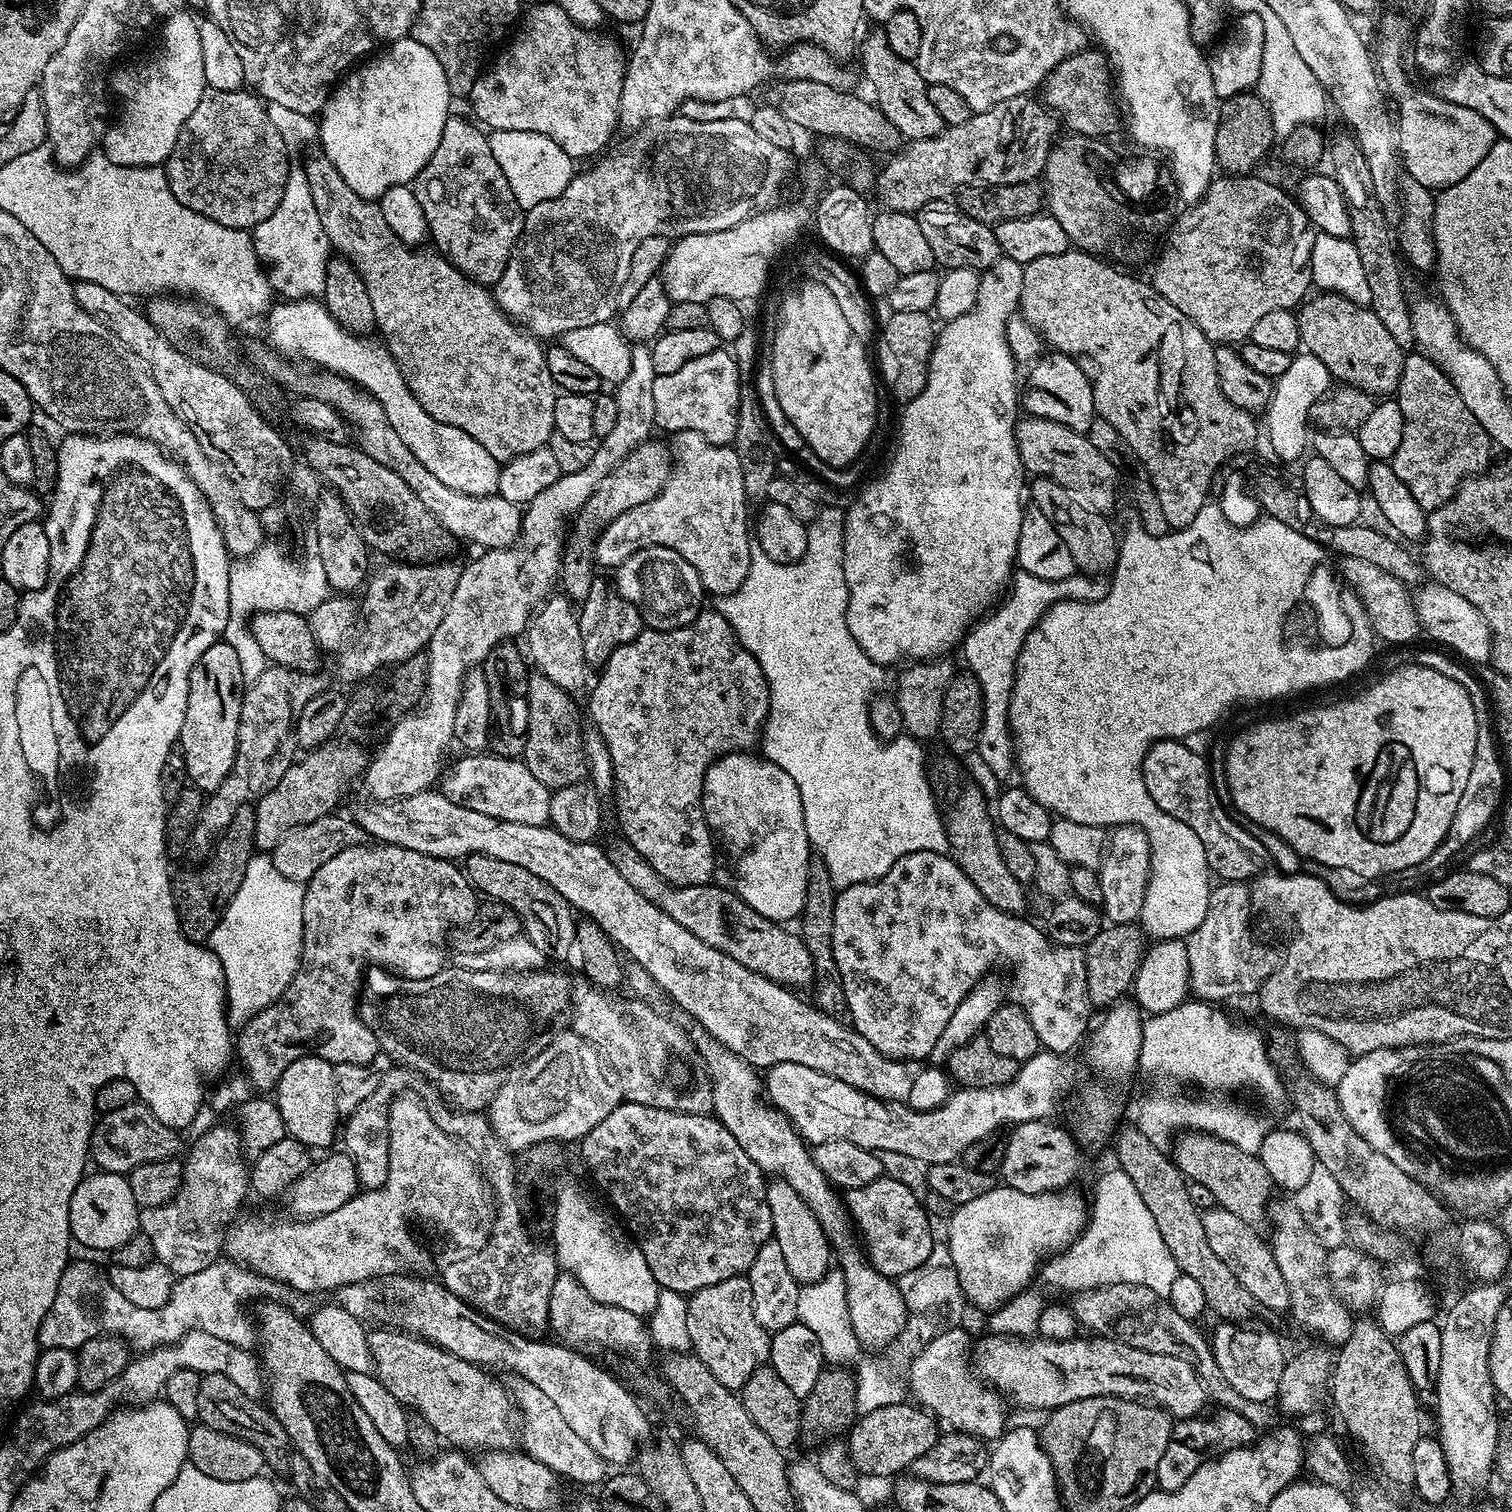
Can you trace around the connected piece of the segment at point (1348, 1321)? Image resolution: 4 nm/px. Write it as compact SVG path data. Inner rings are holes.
M1286 1198L1281 1204L1273 1203L1270 1208L1270 1224L1272 1220L1272 1236L1270 1235L1270 1247L1274 1258L1278 1262L1278 1270L1282 1270L1282 1278L1286 1278L1290 1290L1290 1313L1308 1332L1313 1332L1313 1337L1319 1338L1325 1345L1339 1346L1350 1338L1350 1330L1354 1323L1352 1309L1343 1304L1339 1296L1332 1289L1328 1281L1328 1249L1324 1248L1313 1230L1310 1230L1302 1214L1297 1210L1291 1199Z

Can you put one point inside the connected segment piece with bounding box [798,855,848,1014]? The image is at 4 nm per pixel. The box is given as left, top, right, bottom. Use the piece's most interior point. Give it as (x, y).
(816, 923)

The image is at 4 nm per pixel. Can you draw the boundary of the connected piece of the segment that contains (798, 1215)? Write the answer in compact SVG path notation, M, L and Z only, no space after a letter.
M772 1178L767 1181L767 1185L766 1202L770 1206L772 1239L782 1246L782 1259L786 1261L786 1267L801 1286L818 1282L828 1275L834 1264L834 1249L828 1236L822 1230L814 1210L806 1206L802 1194L798 1194L790 1182Z

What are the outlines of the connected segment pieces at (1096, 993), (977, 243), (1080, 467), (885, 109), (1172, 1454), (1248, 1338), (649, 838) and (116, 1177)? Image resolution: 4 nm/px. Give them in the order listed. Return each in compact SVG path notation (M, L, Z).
M1139 923L1108 924L1101 927L1099 934L1084 948L1086 988L1090 1002L1097 1009L1111 1009L1129 995L1146 953L1144 940L1146 933Z
M951 199L926 202L926 206L922 206L920 211L915 213L915 218L918 226L922 226L922 235L927 238L930 250L934 250L934 258L941 269L987 270L991 268L993 262L1001 259L1002 253L998 246L995 227L970 218L970 214L966 214L959 203Z
M1025 415L1016 421L1016 445L1025 473L1045 476L1074 490L1095 512L1111 513L1116 504L1116 467L1083 432L1046 418Z
M882 30L870 33L865 38L864 45L862 44L863 40L859 45L859 48L861 47L860 62L864 66L864 76L872 87L873 94L871 95L874 97L874 103L897 127L903 139L908 142L925 140L943 132L946 125L942 114L938 114L938 109L930 102L929 83L925 73L921 69L919 72L913 61L898 58L898 54L894 54Z
M1217 1407L1213 1416L1201 1414L1190 1420L1176 1420L1172 1425L1172 1437L1166 1442L1166 1454L1158 1462L1156 1488L1162 1492L1178 1490L1208 1460L1214 1460L1235 1448L1246 1448L1258 1439L1257 1428L1250 1424L1240 1413L1232 1409Z
M1232 1322L1217 1323L1217 1328L1211 1335L1210 1341L1215 1356L1215 1361L1218 1362L1225 1377L1234 1390L1237 1390L1240 1395L1247 1400L1253 1402L1271 1403L1278 1395L1280 1380L1286 1361L1286 1353L1284 1354L1282 1346L1277 1336L1268 1330L1258 1330L1256 1328L1244 1328L1248 1326L1238 1327Z
M719 610L701 611L700 616L692 624L687 624L674 630L658 630L657 628L645 627L643 632L638 634L638 638L631 640L626 646L618 646L614 654L602 666L600 677L596 680L596 685L592 688L592 697L588 700L588 712L592 715L595 731L600 733L600 737L606 742L610 750L610 762L614 770L616 786L614 797L616 796L616 808L620 811L620 828L623 835L640 852L640 859L650 862L662 878L666 878L677 886L698 886L707 884L713 879L712 871L716 868L716 848L714 843L714 833L704 820L704 811L700 805L702 798L702 782L706 778L706 770L717 756L725 756L731 752L746 752L761 743L764 723L768 717L768 707L770 706L770 690L766 682L766 674L762 674L762 666L742 646L742 642L734 634L730 622L722 618Z
M99 1170L93 1173L93 1176L92 1173L85 1175L78 1190L74 1190L74 1198L70 1198L70 1230L77 1245L112 1254L140 1232L142 1209L134 1198L134 1190L127 1175Z

